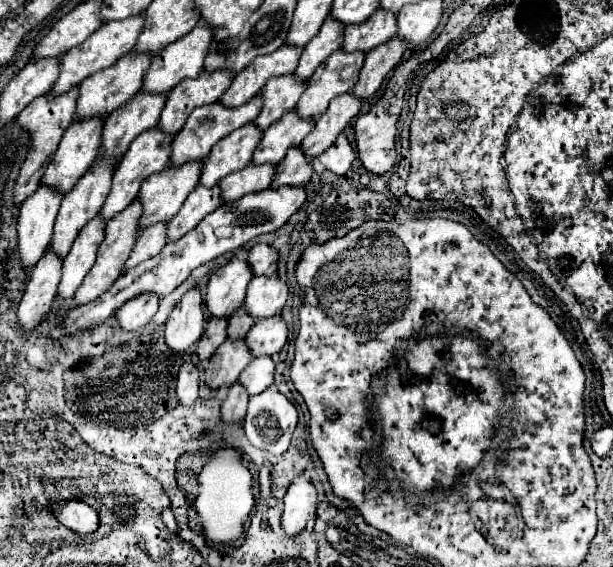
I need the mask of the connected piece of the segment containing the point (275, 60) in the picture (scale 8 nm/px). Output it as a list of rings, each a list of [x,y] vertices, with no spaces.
[[[281,46],[281,50],[275,50],[273,54],[255,58],[253,64],[249,64],[241,74],[237,74],[237,78],[233,78],[229,90],[219,98],[219,104],[237,108],[249,102],[261,92],[271,76],[291,74],[297,68],[299,56],[301,50],[289,50],[289,46]]]

